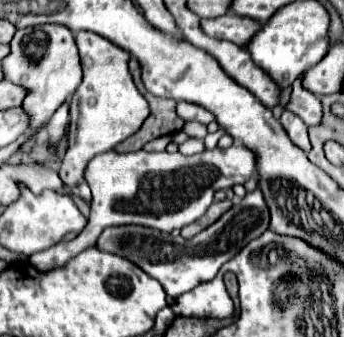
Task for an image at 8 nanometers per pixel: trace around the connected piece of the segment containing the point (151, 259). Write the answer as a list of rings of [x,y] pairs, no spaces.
[[[257,187],[255,191],[247,193],[241,203],[235,203],[225,215],[221,215],[221,219],[217,219],[211,227],[189,241],[141,225],[121,225],[107,227],[101,233],[97,247],[101,247],[101,251],[131,259],[145,273],[155,277],[169,297],[179,297],[181,293],[211,281],[223,263],[233,259],[249,241],[261,237],[269,229],[269,219],[269,207],[263,199],[261,189]]]

